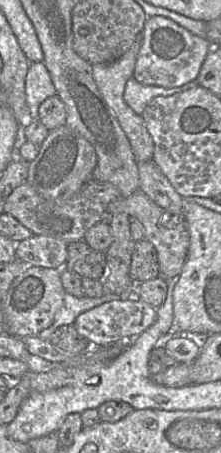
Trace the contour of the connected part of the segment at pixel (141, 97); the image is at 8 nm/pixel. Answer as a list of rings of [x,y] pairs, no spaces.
[[[131,78],[125,86],[124,100],[135,113],[141,115],[152,99],[160,96],[171,96],[198,86],[197,80],[194,80],[179,87],[164,88],[144,85]]]

